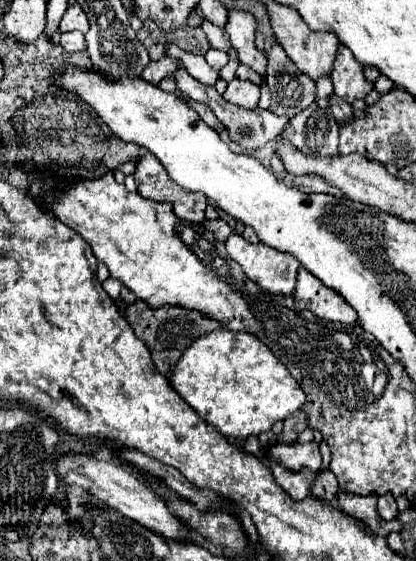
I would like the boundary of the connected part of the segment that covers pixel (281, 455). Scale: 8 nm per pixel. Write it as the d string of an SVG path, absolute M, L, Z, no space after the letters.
M315 442L307 444L273 444L267 448L267 458L279 462L287 470L297 472L297 466L305 466L309 470L319 470L321 468L321 452Z

